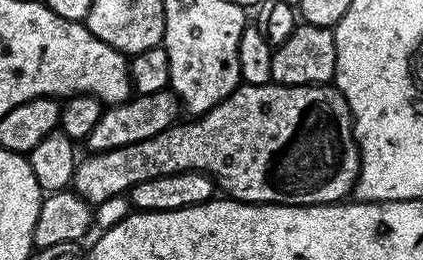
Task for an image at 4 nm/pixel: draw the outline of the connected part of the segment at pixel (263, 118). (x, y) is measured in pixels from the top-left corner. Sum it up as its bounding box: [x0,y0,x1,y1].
[73,84,362,207]

